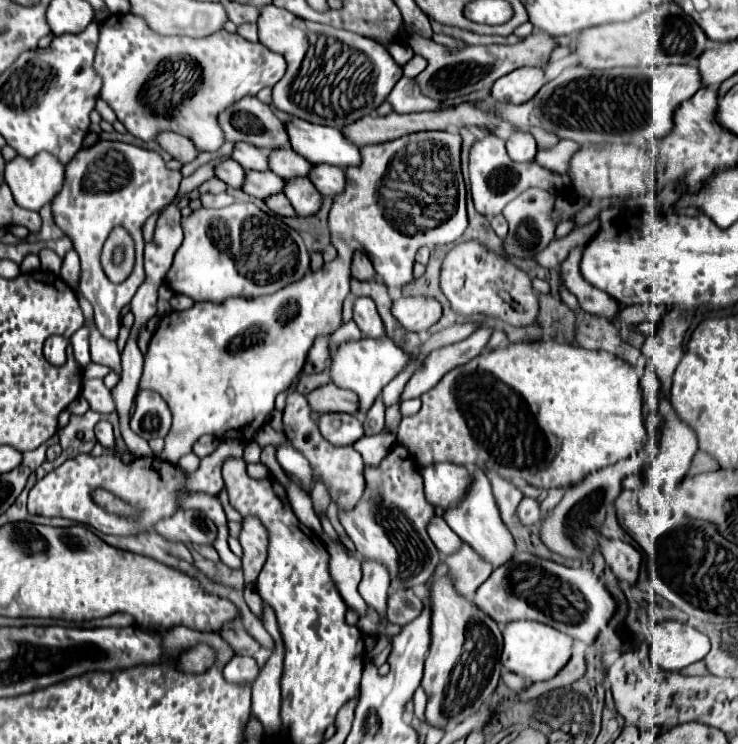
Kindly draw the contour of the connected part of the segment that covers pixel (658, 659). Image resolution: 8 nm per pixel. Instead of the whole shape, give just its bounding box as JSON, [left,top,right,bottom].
[649,620,711,672]

